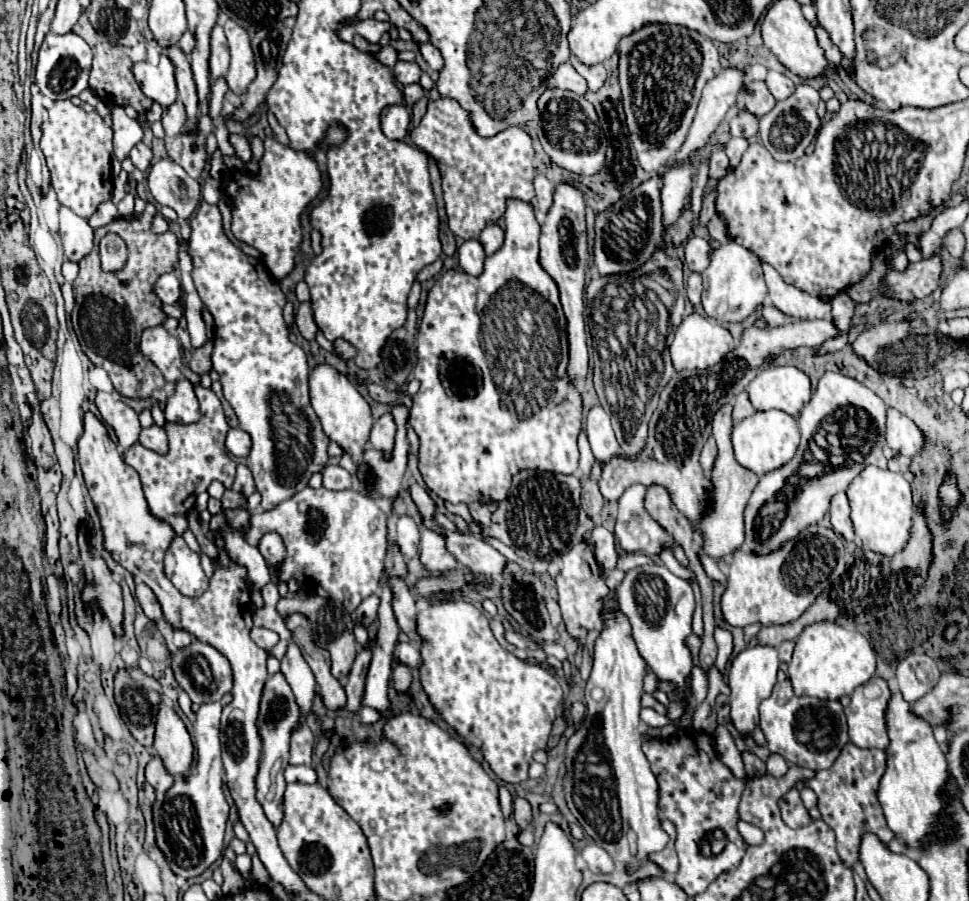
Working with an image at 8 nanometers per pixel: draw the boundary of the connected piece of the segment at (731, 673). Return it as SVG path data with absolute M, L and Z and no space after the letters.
M746 646L742 652L734 656L728 670L728 686L732 690L730 718L738 728L738 732L752 734L752 730L758 726L758 706L764 698L770 696L772 686L776 684L778 666L780 666L780 660L778 660L778 650L774 646Z

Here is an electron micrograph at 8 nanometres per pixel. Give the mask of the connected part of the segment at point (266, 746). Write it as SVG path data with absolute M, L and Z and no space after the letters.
M280 672L270 676L264 684L256 726L258 726L260 738L262 738L262 758L260 758L260 770L256 774L256 800L264 808L266 818L278 828L284 818L284 804L282 804L282 796L284 796L284 788L286 788L284 768L288 766L290 736L292 736L292 730L296 730L296 726L300 726L300 708L296 706L296 698Z

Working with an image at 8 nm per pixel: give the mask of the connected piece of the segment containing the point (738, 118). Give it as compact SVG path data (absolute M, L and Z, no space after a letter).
M738 108L736 114L730 118L728 126L730 126L730 136L732 138L742 136L742 138L750 140L758 134L758 118L752 112L748 112L746 108Z

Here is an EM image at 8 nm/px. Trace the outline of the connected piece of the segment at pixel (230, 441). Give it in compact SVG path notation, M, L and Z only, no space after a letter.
M230 428L228 438L226 438L228 452L232 452L238 458L244 458L250 454L250 446L252 446L252 440L250 440L248 432L244 432L240 428Z

